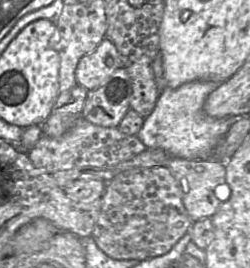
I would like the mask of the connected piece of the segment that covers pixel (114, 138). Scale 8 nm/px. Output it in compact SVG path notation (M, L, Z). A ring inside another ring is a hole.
M79 116L76 123L62 136L53 138L42 135L27 155L35 167L53 175L58 171L76 168L115 166L146 149L136 135L125 134L118 127L97 126Z

